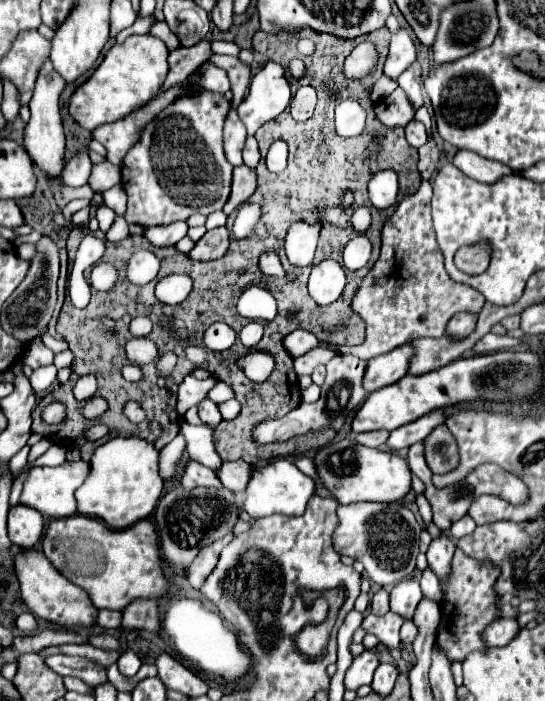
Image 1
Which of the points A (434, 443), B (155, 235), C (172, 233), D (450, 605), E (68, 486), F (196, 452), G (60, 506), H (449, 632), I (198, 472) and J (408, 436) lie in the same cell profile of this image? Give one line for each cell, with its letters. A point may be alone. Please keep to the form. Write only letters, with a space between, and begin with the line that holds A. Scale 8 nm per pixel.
A
B C
D H
E G
F
I
J

